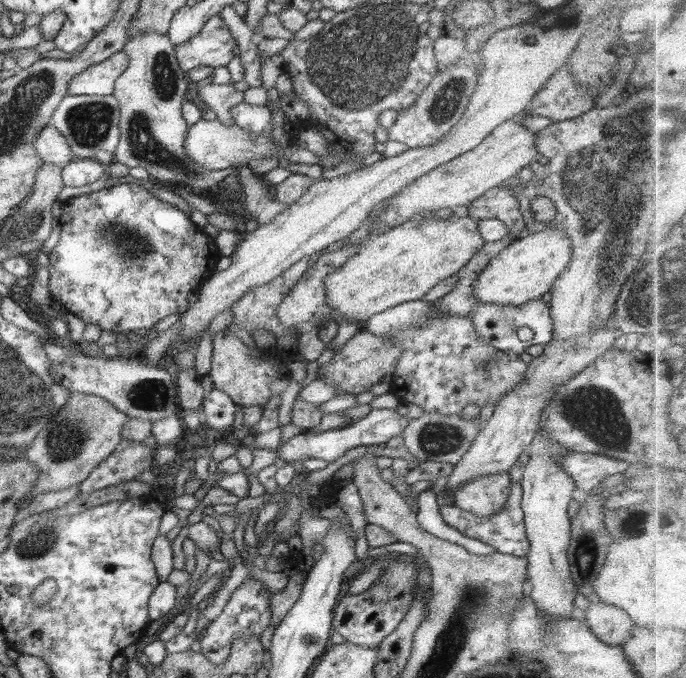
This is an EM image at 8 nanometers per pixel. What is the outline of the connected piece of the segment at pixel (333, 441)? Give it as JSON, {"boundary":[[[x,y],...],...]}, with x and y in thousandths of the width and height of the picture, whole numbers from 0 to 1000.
{"boundary":[[[542,602],[534,615],[496,628],[491,633],[458,639],[458,642],[452,642],[448,636],[436,639],[426,645],[423,650],[414,653],[411,659],[407,661],[405,656],[401,665],[405,667],[405,673],[411,678],[434,687],[445,674],[466,676],[475,683],[487,681],[496,673],[501,673],[507,664],[513,664],[520,658],[542,658],[545,655],[552,659],[561,658],[569,646],[585,643],[595,624],[595,617],[583,612],[574,603]]]}

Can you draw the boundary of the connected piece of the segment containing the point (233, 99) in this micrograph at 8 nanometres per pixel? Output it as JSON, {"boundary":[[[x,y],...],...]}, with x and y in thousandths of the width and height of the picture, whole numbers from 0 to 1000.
{"boundary":[[[303,124],[289,130],[289,137],[327,186],[344,186],[335,161],[356,150],[356,134],[344,133],[335,124]]]}

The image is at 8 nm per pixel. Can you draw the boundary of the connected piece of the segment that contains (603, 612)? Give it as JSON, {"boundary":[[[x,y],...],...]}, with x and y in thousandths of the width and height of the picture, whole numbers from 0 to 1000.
{"boundary":[[[876,886],[860,889],[853,903],[856,923],[883,950],[908,953],[927,923],[913,903]]]}

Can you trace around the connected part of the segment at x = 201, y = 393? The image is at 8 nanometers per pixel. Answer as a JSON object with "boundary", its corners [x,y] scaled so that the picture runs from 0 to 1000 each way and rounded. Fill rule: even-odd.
{"boundary":[[[262,544],[257,555],[258,593],[264,609],[289,605],[294,599],[297,586],[305,580],[293,566],[293,555],[283,544]]]}

